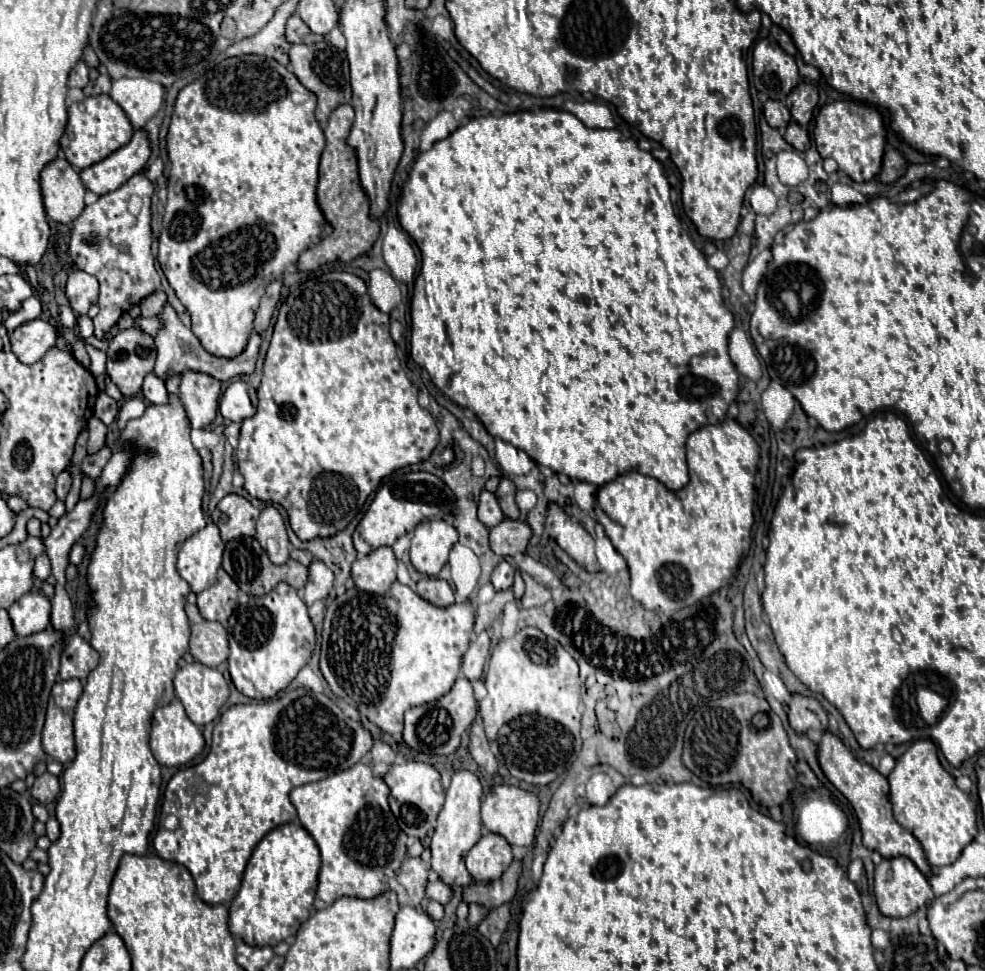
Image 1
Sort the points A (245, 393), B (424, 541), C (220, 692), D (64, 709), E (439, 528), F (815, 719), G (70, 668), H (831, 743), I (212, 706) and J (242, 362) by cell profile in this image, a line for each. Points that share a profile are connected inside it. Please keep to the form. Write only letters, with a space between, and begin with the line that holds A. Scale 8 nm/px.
A
B E
C I
D
F
G
H
J

